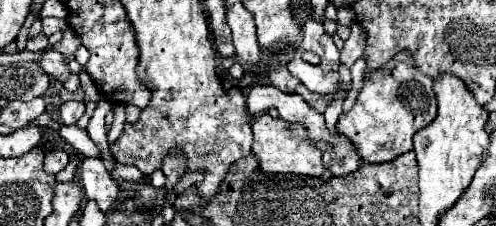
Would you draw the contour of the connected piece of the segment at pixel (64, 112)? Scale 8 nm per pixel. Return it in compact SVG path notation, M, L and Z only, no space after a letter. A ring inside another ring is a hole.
M79 100L63 102L57 112L59 112L59 122L61 124L65 124L65 126L77 124L77 120L81 118L81 114L85 112L85 102L79 102Z

